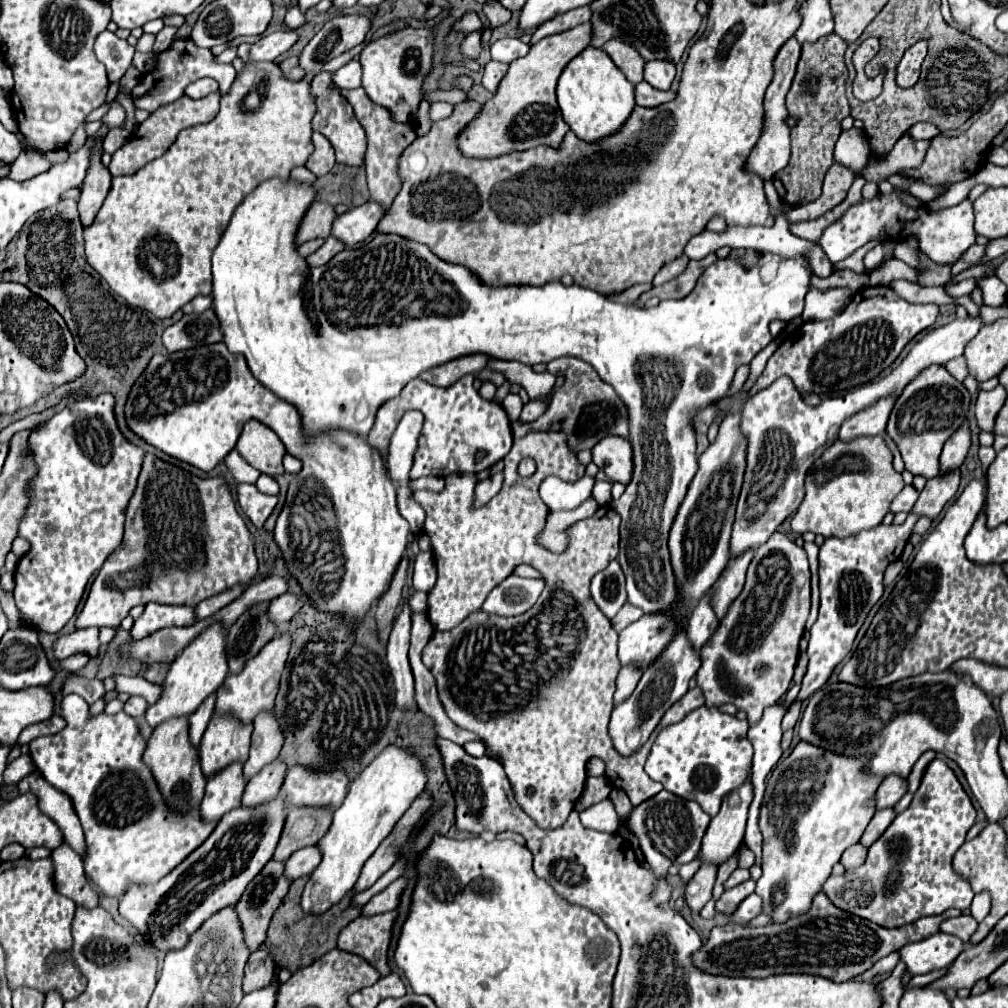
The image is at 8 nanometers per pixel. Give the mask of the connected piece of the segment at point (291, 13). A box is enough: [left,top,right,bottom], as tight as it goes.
[285,6,305,28]

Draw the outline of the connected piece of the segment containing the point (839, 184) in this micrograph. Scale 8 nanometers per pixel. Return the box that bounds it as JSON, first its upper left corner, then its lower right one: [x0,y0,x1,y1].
[785,162,855,224]

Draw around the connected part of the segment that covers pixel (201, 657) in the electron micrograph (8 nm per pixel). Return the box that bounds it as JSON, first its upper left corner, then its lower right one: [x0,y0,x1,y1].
[145,626,227,728]

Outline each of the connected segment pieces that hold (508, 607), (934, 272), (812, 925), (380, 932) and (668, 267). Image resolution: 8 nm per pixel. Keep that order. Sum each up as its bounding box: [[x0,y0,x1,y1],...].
[[483,574,543,616],[917,252,953,286],[693,892,961,982],[339,912,397,976],[653,254,689,286]]

